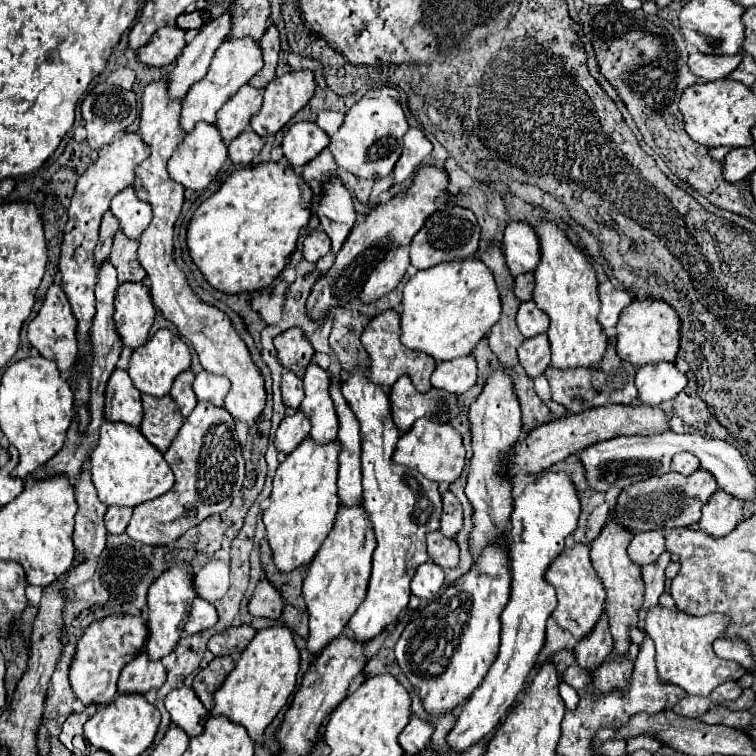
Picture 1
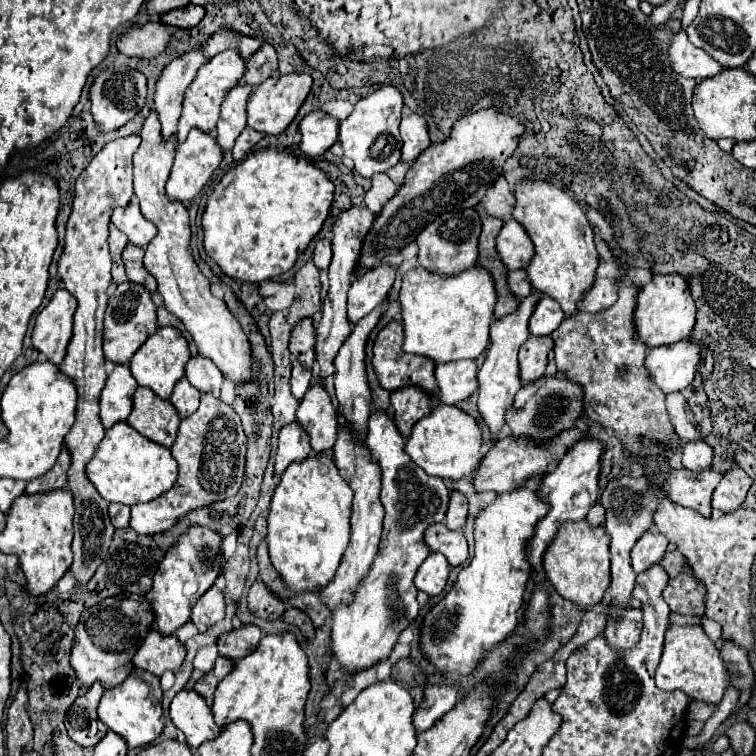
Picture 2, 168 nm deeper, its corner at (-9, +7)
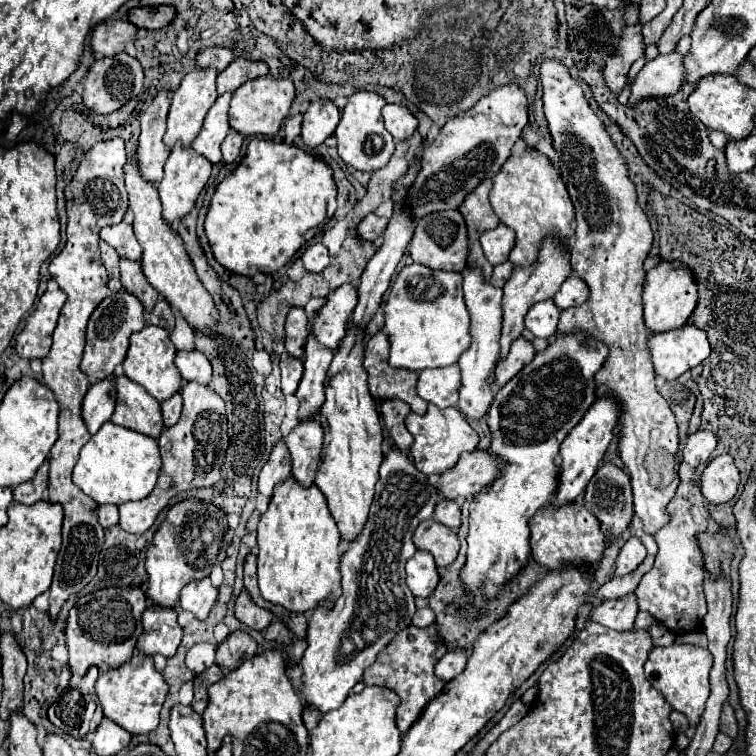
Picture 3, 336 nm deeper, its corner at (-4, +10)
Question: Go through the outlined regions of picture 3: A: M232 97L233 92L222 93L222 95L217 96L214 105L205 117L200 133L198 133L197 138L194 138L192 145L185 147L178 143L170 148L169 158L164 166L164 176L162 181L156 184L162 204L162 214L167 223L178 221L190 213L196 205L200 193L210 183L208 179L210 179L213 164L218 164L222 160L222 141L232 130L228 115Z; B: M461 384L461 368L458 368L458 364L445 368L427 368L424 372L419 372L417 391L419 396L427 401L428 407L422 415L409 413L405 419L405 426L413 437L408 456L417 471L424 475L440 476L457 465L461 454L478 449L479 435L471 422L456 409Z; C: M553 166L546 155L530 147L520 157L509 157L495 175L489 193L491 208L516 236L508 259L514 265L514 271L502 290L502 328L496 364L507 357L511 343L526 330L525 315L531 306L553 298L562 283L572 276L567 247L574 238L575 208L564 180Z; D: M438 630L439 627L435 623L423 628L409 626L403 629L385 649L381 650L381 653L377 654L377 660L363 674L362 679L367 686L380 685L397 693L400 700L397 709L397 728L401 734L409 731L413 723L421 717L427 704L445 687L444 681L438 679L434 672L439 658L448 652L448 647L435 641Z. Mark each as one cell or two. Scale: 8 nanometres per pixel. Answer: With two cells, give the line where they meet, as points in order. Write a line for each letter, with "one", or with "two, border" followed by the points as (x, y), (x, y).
A: two, border (189, 146), (201, 155), (212, 164)
B: two, border (428, 404), (434, 403), (441, 408), (455, 407)
C: two, border (567, 246), (548, 235), (541, 242), (536, 259), (531, 264), (514, 268)
D: one

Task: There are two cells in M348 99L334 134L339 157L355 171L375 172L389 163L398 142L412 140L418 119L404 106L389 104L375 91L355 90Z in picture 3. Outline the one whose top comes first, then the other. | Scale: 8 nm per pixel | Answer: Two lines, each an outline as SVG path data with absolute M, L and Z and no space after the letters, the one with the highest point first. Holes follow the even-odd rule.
M355 90L348 99L334 134L339 157L355 171L375 172L389 163L397 144L382 120L382 110L388 102L370 90Z
M386 103L382 110L382 120L396 143L412 140L412 135L418 130L418 119L399 104Z

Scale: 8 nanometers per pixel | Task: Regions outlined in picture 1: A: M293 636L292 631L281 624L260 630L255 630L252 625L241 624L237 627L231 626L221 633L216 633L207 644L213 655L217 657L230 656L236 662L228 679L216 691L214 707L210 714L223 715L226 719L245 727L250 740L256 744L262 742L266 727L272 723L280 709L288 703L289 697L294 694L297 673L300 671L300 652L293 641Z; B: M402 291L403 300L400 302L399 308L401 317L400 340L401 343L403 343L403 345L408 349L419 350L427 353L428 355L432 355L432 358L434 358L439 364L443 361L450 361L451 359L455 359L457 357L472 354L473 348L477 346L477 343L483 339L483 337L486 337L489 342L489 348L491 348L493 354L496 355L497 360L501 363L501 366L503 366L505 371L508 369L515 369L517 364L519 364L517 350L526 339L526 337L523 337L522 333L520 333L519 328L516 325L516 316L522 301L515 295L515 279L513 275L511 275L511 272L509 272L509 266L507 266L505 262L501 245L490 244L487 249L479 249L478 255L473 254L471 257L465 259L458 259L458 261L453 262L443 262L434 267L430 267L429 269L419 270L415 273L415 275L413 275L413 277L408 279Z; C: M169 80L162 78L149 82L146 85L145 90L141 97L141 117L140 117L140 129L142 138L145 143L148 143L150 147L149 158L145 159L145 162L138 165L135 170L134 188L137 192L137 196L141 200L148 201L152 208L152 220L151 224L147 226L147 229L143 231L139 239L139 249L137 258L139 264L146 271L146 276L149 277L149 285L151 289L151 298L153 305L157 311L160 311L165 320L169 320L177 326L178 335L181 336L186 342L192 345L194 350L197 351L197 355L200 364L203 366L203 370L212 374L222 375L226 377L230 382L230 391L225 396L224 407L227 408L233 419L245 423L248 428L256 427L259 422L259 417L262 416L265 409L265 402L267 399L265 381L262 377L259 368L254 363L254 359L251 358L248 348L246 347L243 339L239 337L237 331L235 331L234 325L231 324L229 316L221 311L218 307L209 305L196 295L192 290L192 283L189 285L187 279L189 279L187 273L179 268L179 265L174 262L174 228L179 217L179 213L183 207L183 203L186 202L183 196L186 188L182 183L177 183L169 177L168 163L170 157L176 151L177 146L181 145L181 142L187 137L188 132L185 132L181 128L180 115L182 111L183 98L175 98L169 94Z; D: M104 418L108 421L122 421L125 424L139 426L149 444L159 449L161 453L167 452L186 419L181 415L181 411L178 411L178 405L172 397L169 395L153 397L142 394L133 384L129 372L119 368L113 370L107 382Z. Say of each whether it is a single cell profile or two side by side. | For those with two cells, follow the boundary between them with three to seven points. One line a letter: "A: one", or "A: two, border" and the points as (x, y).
A: two, border (256, 630), (246, 645), (236, 659)
B: two, border (477, 256), (492, 273), (501, 304), (499, 318), (490, 327), (486, 336)
C: one
D: two, border (142, 394), (140, 396), (142, 418), (139, 425)

